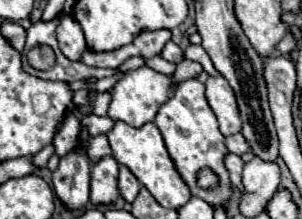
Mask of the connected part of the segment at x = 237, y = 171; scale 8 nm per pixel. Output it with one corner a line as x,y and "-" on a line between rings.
234,153
226,155
226,169
230,171
230,179
232,179
234,187
238,187
240,191
244,191
244,187
242,187
242,167
244,167
244,161
238,155
234,155

